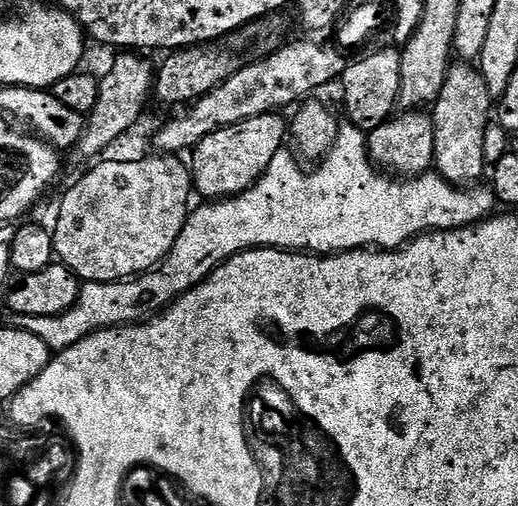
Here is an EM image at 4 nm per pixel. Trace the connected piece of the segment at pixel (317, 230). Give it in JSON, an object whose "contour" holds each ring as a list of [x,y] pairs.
{"contour":[[[349,123],[343,124],[329,155],[317,162],[315,169],[318,170],[315,173],[305,173],[301,169],[303,166],[299,158],[293,152],[278,153],[272,163],[268,163],[266,174],[248,191],[235,197],[215,200],[213,203],[202,203],[199,209],[197,206],[187,217],[176,243],[172,243],[172,251],[168,251],[168,255],[159,265],[149,269],[147,273],[138,274],[137,277],[127,277],[124,281],[87,281],[79,288],[76,303],[68,307],[68,311],[47,317],[23,317],[20,321],[21,332],[40,335],[40,339],[44,339],[44,343],[48,343],[52,351],[61,351],[102,329],[117,329],[120,325],[141,325],[151,317],[157,317],[188,290],[195,289],[200,282],[206,281],[208,275],[212,275],[212,271],[221,267],[228,258],[243,253],[246,249],[309,251],[314,255],[348,253],[352,249],[367,247],[389,251],[402,248],[407,241],[421,237],[424,233],[475,225],[495,212],[494,192],[488,187],[459,187],[451,181],[445,181],[434,171],[427,171],[413,179],[395,179],[379,171],[370,159],[366,139],[367,134],[361,129]]]}

